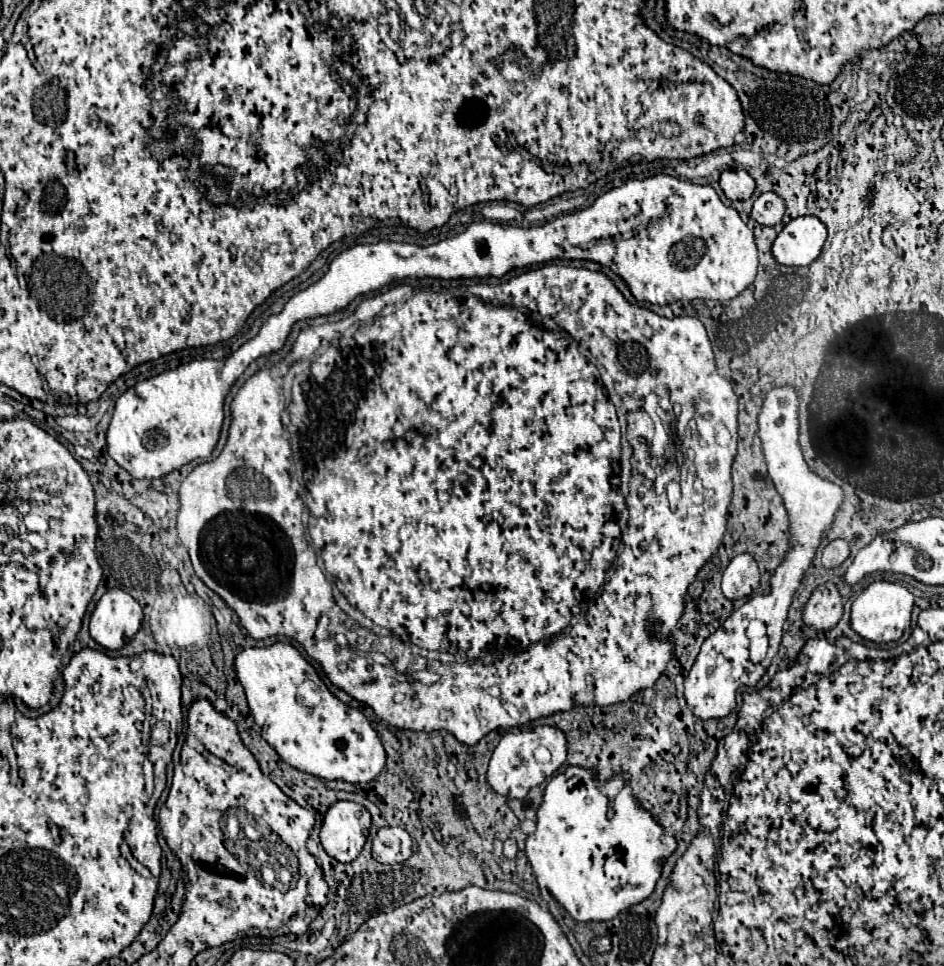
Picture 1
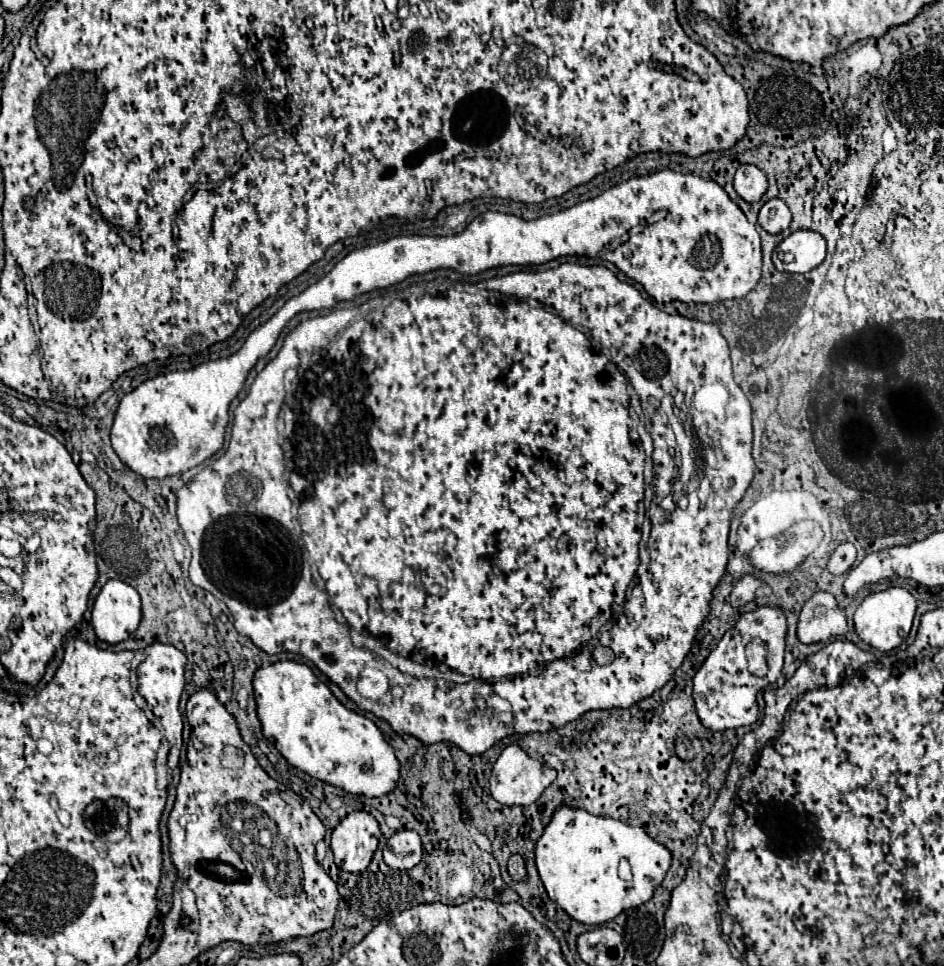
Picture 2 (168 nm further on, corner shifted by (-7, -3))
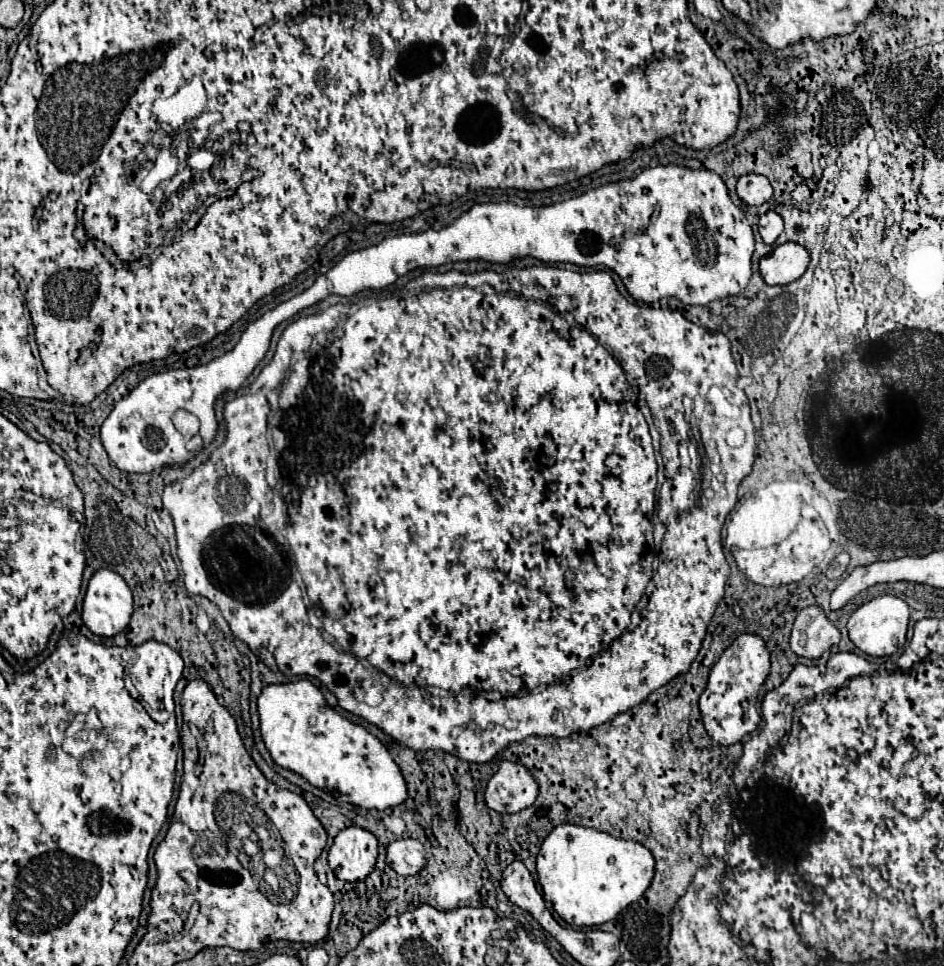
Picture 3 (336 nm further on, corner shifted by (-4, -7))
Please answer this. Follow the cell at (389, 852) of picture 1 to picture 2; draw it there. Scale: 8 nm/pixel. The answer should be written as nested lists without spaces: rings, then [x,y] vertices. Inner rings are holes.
[[[396,831],[384,845],[384,863],[392,869],[412,869],[422,859],[422,843],[416,831]]]

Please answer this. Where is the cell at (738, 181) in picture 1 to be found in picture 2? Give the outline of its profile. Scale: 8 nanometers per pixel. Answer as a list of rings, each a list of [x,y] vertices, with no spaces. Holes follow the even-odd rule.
[[[740,165],[734,175],[734,189],[744,201],[756,203],[768,189],[766,175],[754,165]]]

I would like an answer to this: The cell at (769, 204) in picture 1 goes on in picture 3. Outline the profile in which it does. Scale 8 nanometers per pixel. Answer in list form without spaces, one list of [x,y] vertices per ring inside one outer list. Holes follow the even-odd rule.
[[[767,211],[765,215],[759,217],[757,229],[759,229],[761,239],[763,239],[767,245],[773,245],[773,243],[777,241],[777,237],[781,235],[781,231],[783,231],[783,219],[781,219],[775,211]]]

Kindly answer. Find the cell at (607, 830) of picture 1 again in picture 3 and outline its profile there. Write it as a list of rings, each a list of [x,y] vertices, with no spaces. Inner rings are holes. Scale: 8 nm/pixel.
[[[569,823],[555,827],[537,855],[543,897],[553,903],[555,913],[571,927],[597,927],[615,919],[621,909],[641,899],[653,873],[653,855],[641,843]]]

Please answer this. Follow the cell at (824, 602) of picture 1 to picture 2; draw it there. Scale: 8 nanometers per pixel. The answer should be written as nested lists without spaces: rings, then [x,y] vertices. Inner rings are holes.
[[[828,591],[814,593],[802,607],[798,619],[798,639],[802,643],[818,643],[840,637],[848,631],[846,615]]]

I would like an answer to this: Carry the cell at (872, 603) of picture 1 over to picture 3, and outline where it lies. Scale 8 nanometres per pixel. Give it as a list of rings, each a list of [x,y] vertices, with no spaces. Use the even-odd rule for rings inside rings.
[[[883,595],[877,599],[871,599],[869,603],[861,605],[847,621],[849,629],[849,639],[855,643],[857,649],[867,653],[869,657],[887,657],[899,651],[905,643],[905,633],[907,633],[907,623],[909,623],[909,605],[893,595]]]

